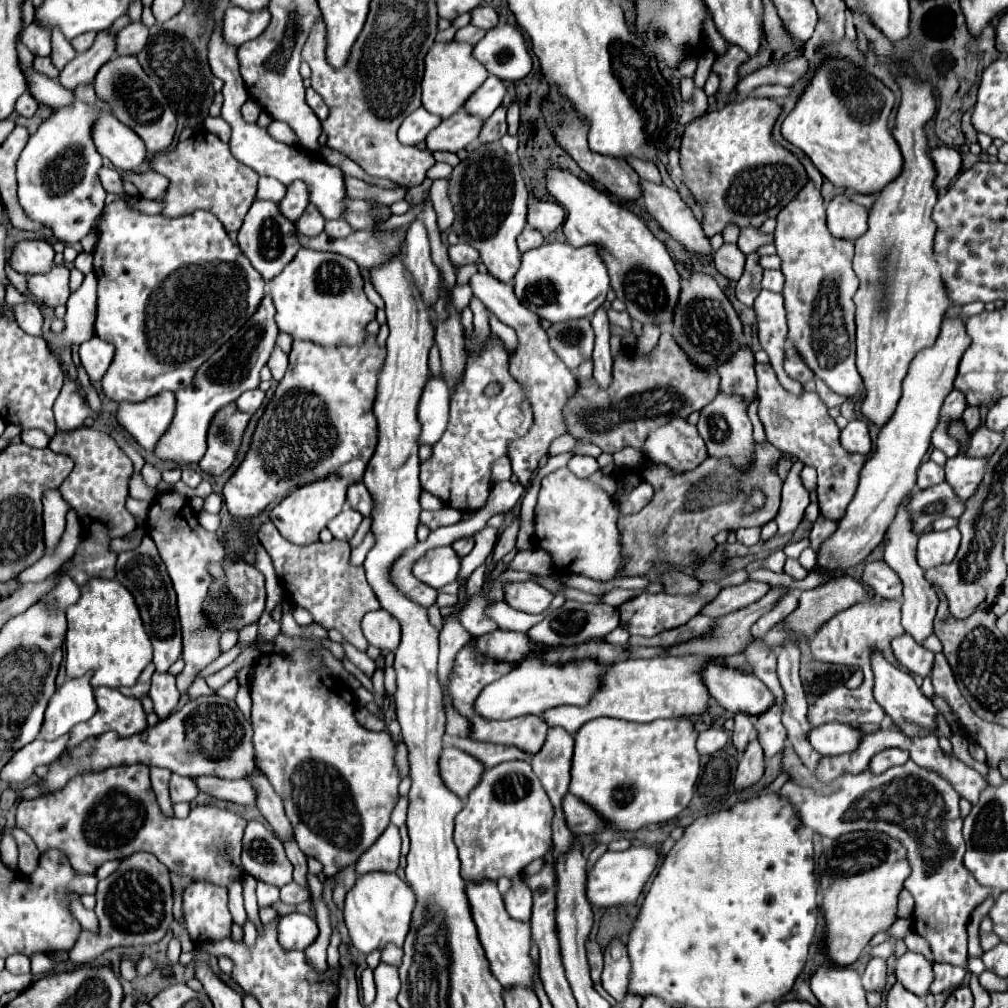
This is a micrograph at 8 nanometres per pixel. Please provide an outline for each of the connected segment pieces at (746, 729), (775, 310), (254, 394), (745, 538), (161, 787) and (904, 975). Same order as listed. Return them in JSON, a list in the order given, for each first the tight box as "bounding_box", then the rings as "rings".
[{"bounding_box":[733,713,755,753],"rings":[[[735,713],[735,727],[733,727],[733,745],[737,747],[739,753],[743,753],[743,749],[747,747],[747,743],[751,741],[753,735],[753,725],[755,725],[755,717],[745,715],[745,713]]]},{"bounding_box":[753,289,803,395],"rings":[[[763,289],[755,299],[753,307],[757,313],[759,343],[763,351],[769,355],[771,367],[775,369],[779,383],[793,395],[799,395],[803,391],[801,383],[797,383],[795,379],[789,379],[789,375],[783,369],[785,337],[787,337],[787,311],[783,305],[783,295]]]},{"bounding_box":[235,389,265,413],"rings":[[[253,389],[253,391],[245,391],[235,403],[241,411],[255,413],[263,405],[263,399],[265,399],[265,393],[261,389]]]},{"bounding_box":[736,528,761,544],"rings":[[[740,528],[736,531],[736,537],[738,542],[742,542],[742,544],[750,544],[752,542],[759,542],[759,534],[761,534],[761,528]]]},{"bounding_box":[151,767,173,817],"rings":[[[151,767],[151,787],[155,791],[161,813],[167,815],[167,817],[173,817],[173,805],[171,805],[171,799],[169,799],[169,777],[171,777],[169,769]]]},{"bounding_box":[893,951,933,997],"rings":[[[907,951],[895,961],[893,973],[897,981],[901,981],[911,993],[919,997],[929,995],[929,987],[933,983],[933,963],[923,955]]]}]

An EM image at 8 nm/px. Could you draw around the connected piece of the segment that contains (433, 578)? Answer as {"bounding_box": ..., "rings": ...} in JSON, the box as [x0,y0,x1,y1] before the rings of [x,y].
{"bounding_box":[413,547,461,589],"rings":[[[435,547],[413,565],[413,575],[423,583],[429,583],[433,589],[439,589],[457,579],[459,567],[461,559],[451,547]]]}

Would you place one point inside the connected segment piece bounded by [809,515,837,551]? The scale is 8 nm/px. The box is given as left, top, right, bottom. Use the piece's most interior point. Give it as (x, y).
(823, 528)

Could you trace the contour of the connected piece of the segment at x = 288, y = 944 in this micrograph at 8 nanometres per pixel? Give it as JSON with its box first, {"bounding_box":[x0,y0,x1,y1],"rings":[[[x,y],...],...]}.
{"bounding_box":[279,913,317,951],"rings":[[[289,913],[279,919],[279,943],[285,949],[305,951],[317,939],[317,923],[309,915]]]}

